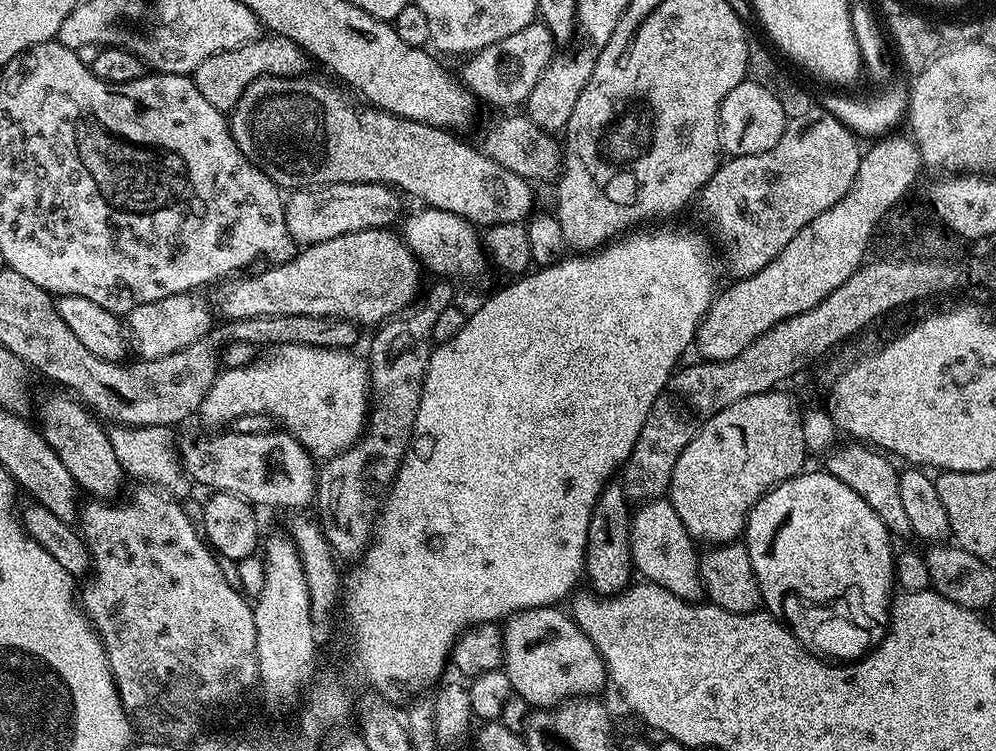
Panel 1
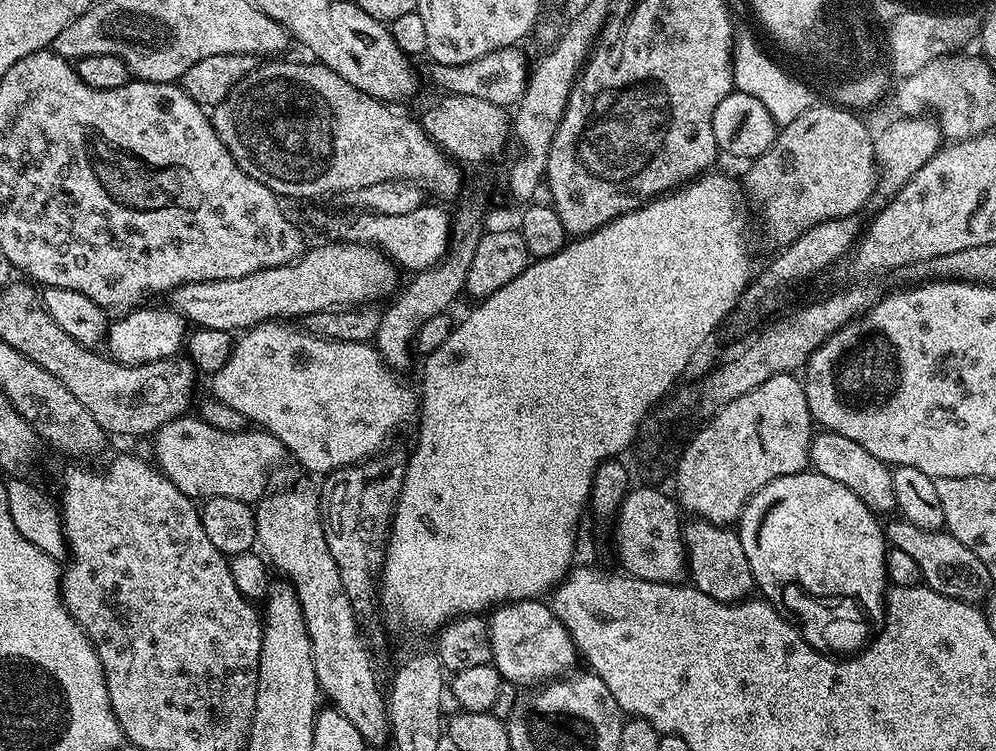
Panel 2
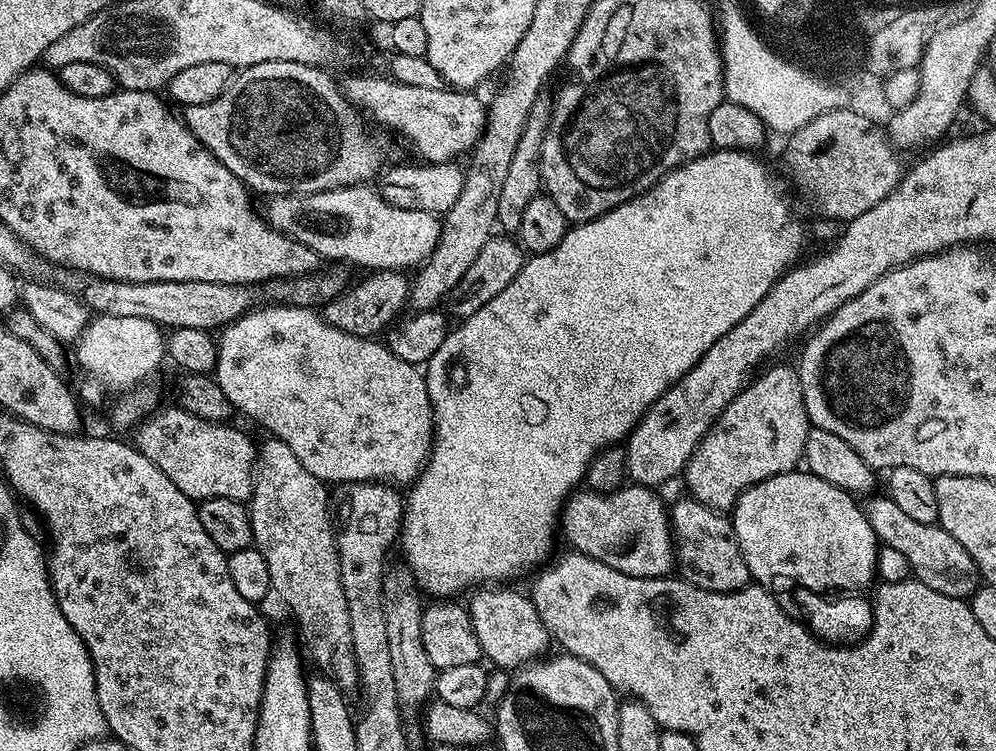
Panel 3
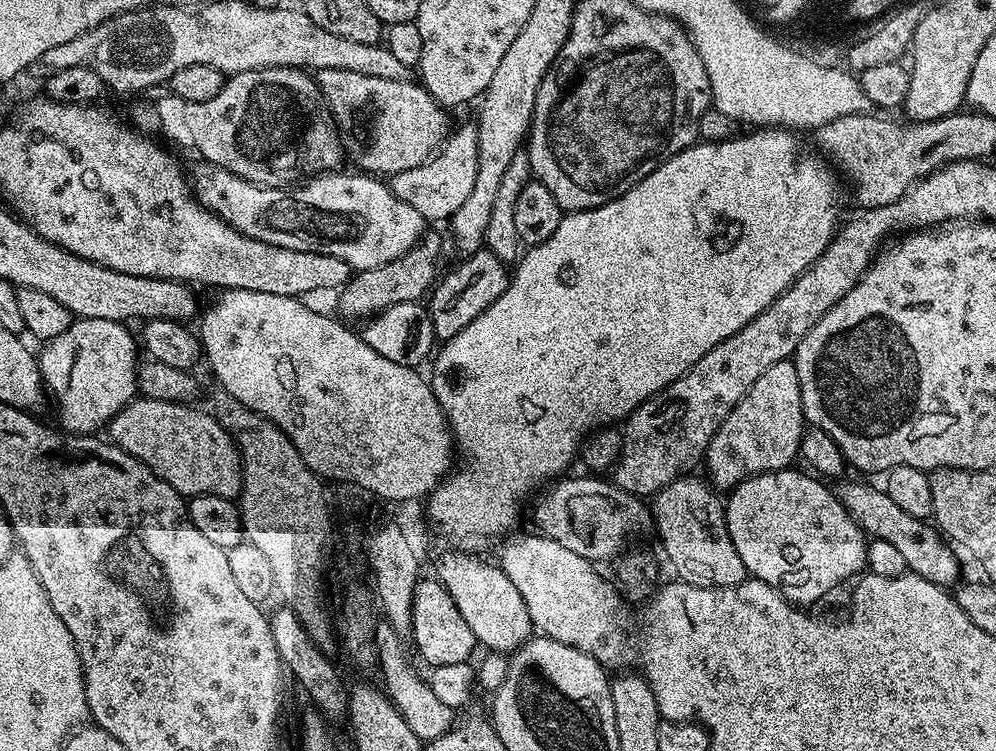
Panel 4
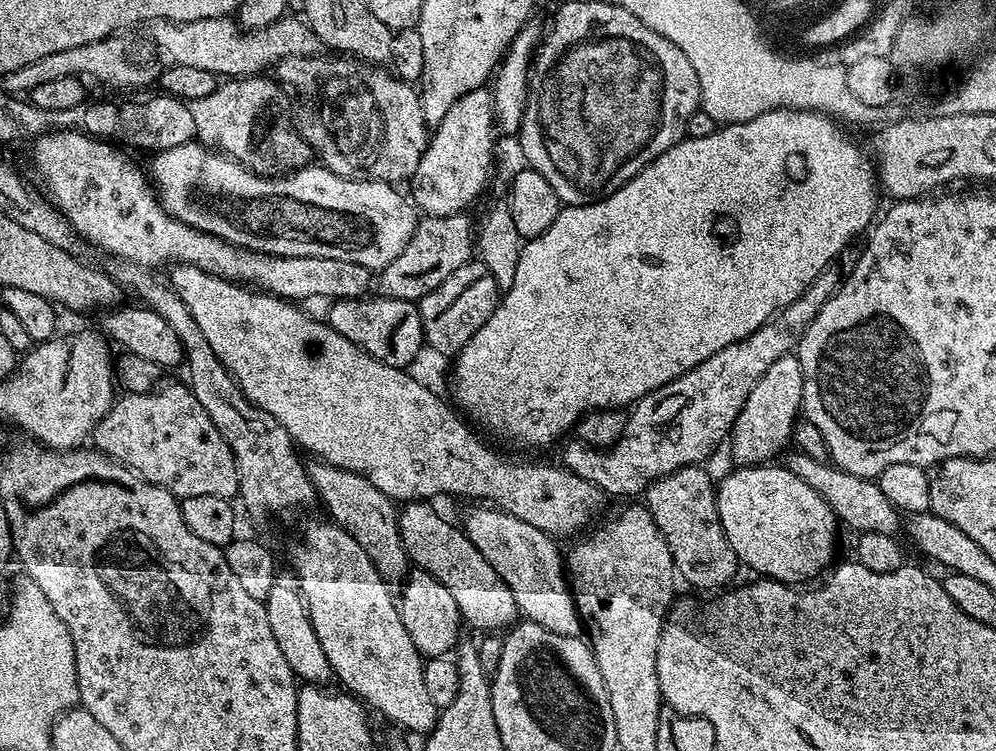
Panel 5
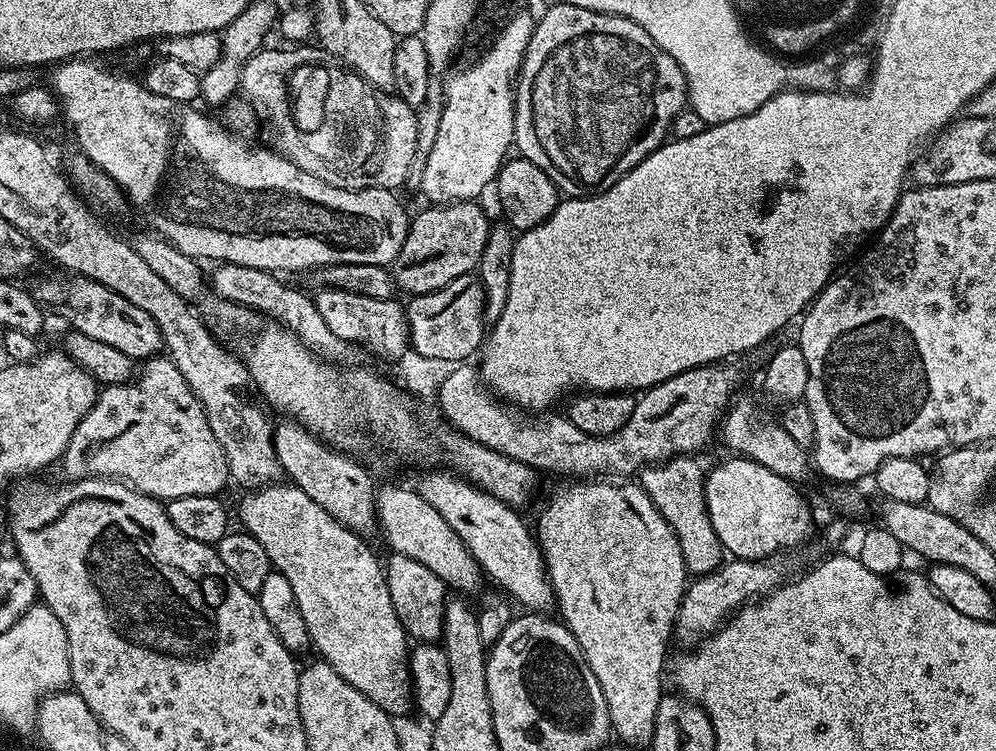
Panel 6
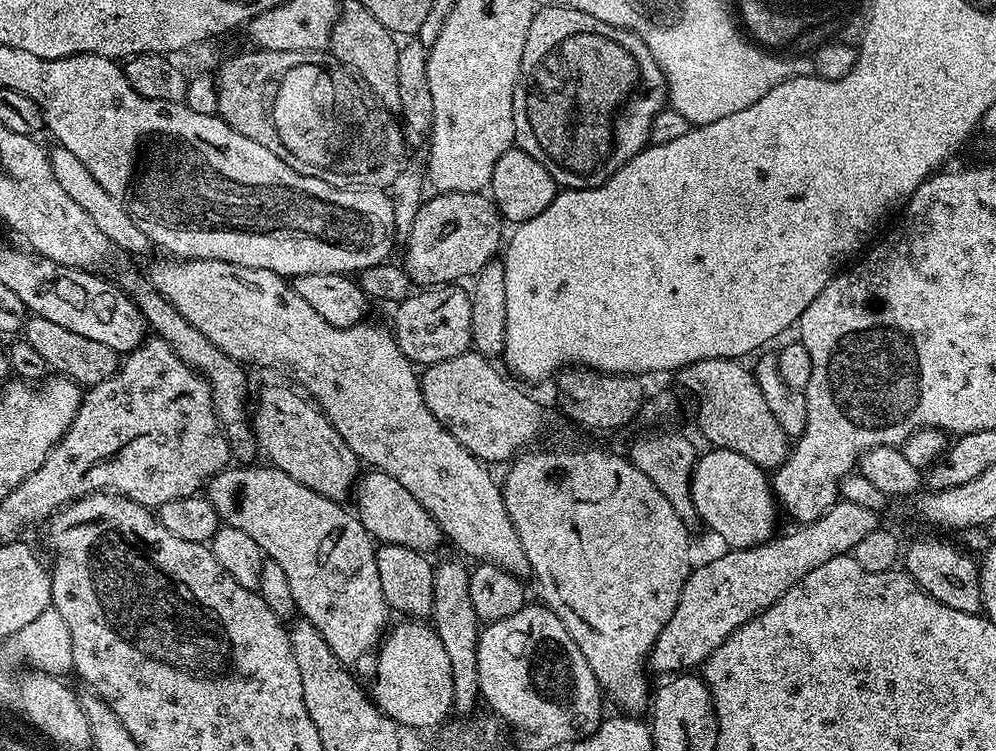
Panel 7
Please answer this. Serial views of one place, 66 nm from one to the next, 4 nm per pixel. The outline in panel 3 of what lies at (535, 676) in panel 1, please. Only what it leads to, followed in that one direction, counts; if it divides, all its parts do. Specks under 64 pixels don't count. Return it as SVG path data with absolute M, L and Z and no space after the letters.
M480 586L466 600L472 625L478 634L481 653L489 665L515 670L533 663L549 651L550 637L531 595L515 592L512 586Z

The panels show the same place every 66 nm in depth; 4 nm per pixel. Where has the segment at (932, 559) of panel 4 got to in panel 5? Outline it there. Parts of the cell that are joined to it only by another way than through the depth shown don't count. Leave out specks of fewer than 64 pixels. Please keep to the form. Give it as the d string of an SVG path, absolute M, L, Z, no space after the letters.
M792 450L787 453L786 467L806 486L818 490L822 498L834 510L837 521L848 528L853 528L853 533L877 532L878 534L888 534L896 536L899 528L902 528L901 513L896 511L896 507L888 501L886 494L882 494L879 483L876 480L858 478L854 474L846 474L842 469L836 467L831 462L815 460L806 454Z

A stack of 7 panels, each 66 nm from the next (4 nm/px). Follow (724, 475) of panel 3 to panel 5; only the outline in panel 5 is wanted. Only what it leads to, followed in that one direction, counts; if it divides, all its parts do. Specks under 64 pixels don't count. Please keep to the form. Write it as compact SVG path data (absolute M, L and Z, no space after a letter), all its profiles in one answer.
M789 354L778 358L778 362L774 362L774 366L770 366L762 378L758 378L754 390L750 390L750 398L746 398L738 418L732 424L730 445L733 465L764 466L775 461L772 459L789 447L803 403L804 383L799 355Z

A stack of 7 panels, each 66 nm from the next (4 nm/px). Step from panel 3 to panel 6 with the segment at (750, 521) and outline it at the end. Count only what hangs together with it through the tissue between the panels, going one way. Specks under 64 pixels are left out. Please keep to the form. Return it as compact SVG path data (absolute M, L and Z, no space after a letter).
M728 459L732 460L722 461L704 478L706 506L710 522L714 526L714 534L718 534L720 539L721 549L737 560L767 560L770 556L784 554L787 548L796 548L799 544L806 543L812 532L812 512L808 509L807 502L800 497L800 492L796 489L799 487L753 460Z

